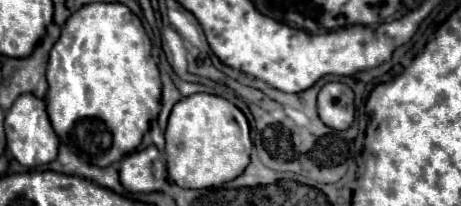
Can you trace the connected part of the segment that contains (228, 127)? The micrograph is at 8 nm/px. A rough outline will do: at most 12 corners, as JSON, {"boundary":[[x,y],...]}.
{"boundary":[[210,93],[178,101],[170,179],[202,189],[250,163],[234,105]]}

